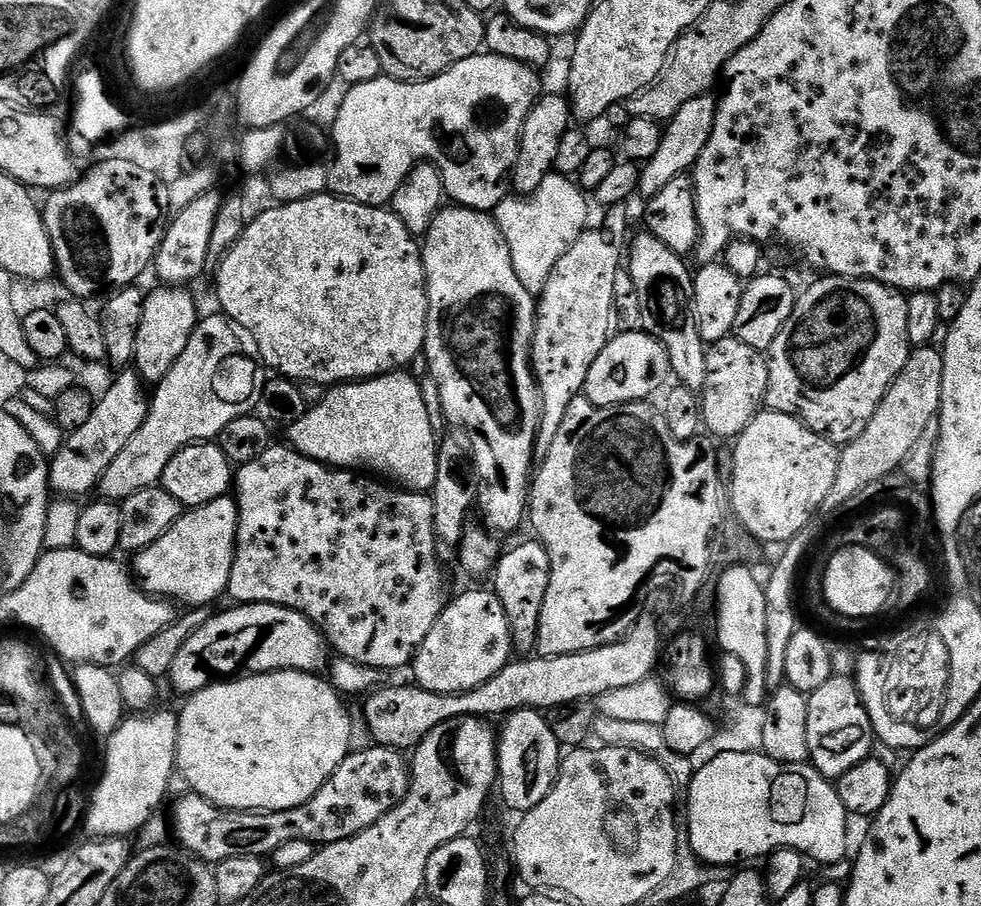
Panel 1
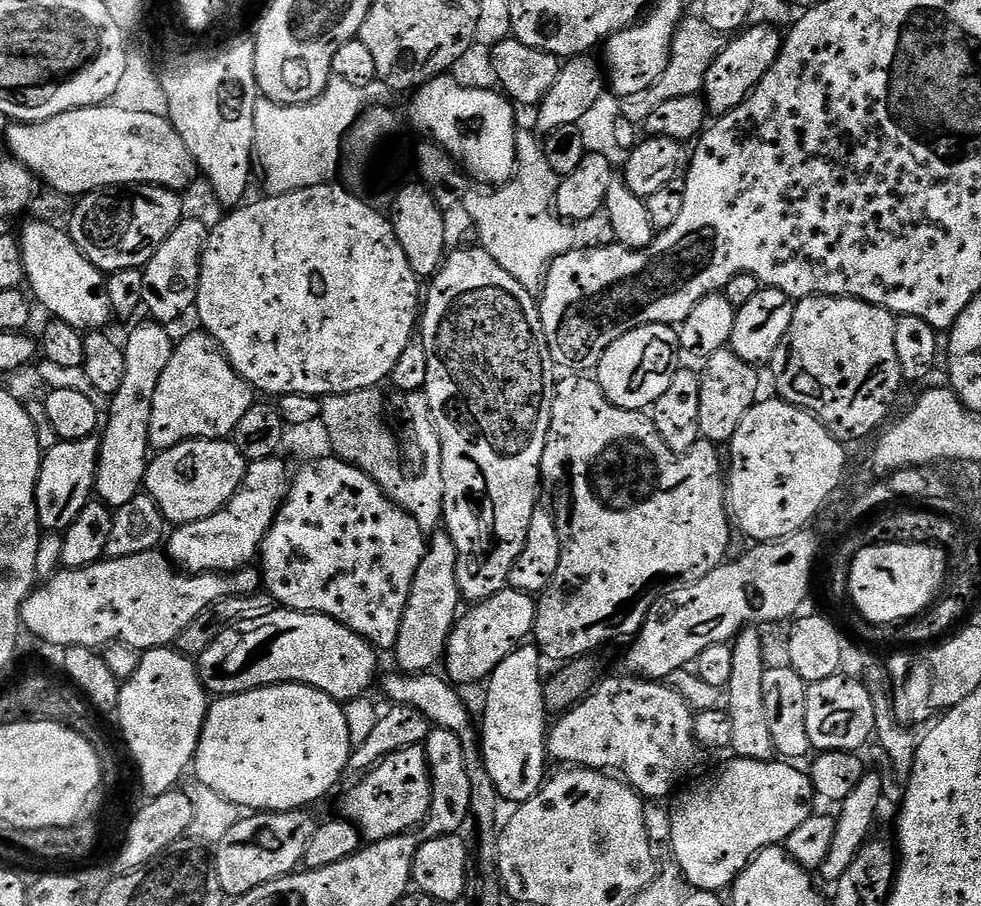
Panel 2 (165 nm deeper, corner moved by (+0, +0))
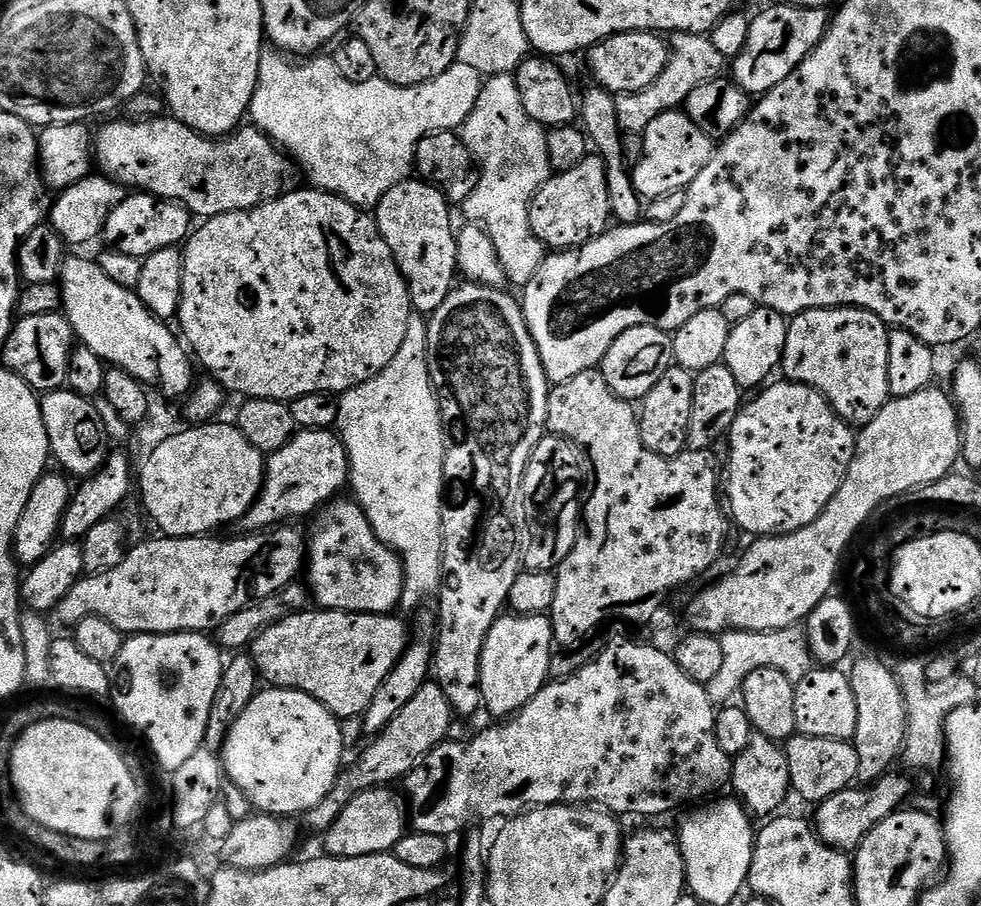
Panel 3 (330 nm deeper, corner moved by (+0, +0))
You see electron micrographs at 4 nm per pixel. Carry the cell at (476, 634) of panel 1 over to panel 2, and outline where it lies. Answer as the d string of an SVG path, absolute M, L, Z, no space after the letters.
M510 587L469 608L472 609L467 609L453 626L442 661L447 679L457 686L487 681L492 671L532 636L536 621L536 600L529 593Z

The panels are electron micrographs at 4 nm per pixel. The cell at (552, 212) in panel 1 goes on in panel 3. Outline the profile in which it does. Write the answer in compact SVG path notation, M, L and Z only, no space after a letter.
M498 74L483 81L478 102L458 135L476 157L480 173L478 186L464 200L462 211L469 221L479 222L494 242L505 281L509 285L528 284L546 255L544 244L532 233L528 211L538 190L554 173L548 157L548 132L526 114L515 75Z

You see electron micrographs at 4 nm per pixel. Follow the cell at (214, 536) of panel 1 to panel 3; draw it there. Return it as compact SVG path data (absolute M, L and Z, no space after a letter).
M332 430L297 431L292 440L282 446L282 450L267 457L264 488L254 506L244 515L243 531L255 534L275 529L288 521L296 522L299 516L311 517L317 510L337 499L348 483L348 451L339 435Z

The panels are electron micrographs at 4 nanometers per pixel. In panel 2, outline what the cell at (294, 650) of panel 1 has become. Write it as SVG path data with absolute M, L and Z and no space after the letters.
M275 610L276 612L268 612L265 616L260 616L257 620L244 620L241 624L226 626L218 634L218 638L214 638L214 642L210 642L210 646L206 646L206 650L198 657L198 671L200 673L200 681L204 683L205 689L213 697L233 696L239 692L249 692L255 688L269 688L271 684L305 684L311 688L316 688L320 692L324 692L331 700L337 702L347 702L349 700L363 697L371 686L372 679L376 676L376 656L377 649L373 648L368 641L364 640L358 634L354 634L354 630L350 630L346 626L342 626L334 618L329 616L319 616L313 612L289 612L287 610Z

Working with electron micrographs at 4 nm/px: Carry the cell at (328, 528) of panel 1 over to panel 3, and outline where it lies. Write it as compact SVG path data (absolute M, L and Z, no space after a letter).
M344 499L331 501L315 517L316 529L306 544L306 584L311 599L330 612L365 612L371 616L395 613L404 593L404 561L374 534L355 499Z

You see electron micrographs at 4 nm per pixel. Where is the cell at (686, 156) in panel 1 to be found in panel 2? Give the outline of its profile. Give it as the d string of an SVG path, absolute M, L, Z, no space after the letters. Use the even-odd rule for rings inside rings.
M751 25L739 34L733 35L723 45L714 58L710 70L706 70L706 82L702 93L709 113L719 118L734 110L762 82L766 70L774 66L782 47L782 32L779 27L770 25ZM728 41L729 44L728 44Z

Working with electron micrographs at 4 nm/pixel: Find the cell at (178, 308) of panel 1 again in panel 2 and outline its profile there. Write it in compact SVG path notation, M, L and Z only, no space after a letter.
M160 322L140 324L123 341L126 354L126 375L122 381L122 390L110 397L106 419L99 433L100 457L96 467L95 495L99 503L107 504L115 510L126 506L130 498L141 495L144 488L144 475L150 459L148 431L150 418L154 410L154 390L158 390L158 378L162 370L170 366L174 339Z

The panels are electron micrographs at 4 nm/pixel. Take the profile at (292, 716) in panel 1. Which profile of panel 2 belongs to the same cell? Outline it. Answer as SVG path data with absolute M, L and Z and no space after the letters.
M271 684L269 688L255 688L254 690L250 690L249 692L239 692L238 694L234 694L233 696L221 696L219 698L213 699L211 701L210 707L208 709L208 716L204 720L204 729L200 732L200 745L196 748L196 758L194 761L194 772L196 768L196 774L194 774L195 779L205 784L210 788L210 790L214 790L220 795L222 798L229 800L230 803L235 804L236 807L240 810L259 810L262 812L294 812L297 810L307 809L308 804L312 804L315 800L320 800L324 795L327 794L328 791L331 790L332 787L335 786L336 783L340 780L340 775L345 775L348 759L352 757L352 749L353 745L350 738L350 732L347 729L347 720L346 714L344 713L343 707L337 701L331 700L328 695L324 692L320 692L316 688L311 688L310 686L306 686L305 684Z

